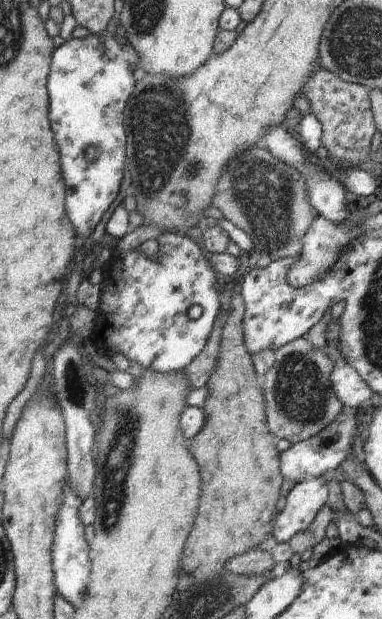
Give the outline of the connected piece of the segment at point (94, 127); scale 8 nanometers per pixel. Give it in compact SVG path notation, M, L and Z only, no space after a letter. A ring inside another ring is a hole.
M109 32L102 35L89 35L84 39L69 39L51 55L48 76L48 96L50 96L50 128L54 132L56 144L60 144L62 170L66 174L66 214L78 236L78 244L85 244L94 233L96 226L110 210L110 206L120 193L120 185L124 178L126 138L123 113L126 104L134 92L134 78L128 68L120 44L110 36ZM95 148L98 156L93 162L85 158L86 149Z

